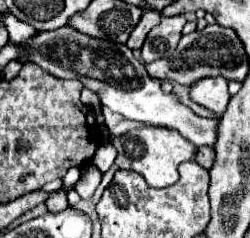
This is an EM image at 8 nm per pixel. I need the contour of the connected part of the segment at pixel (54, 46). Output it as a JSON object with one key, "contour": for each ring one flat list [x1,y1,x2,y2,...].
{"contour":[[62,26,58,30,36,32,36,36,22,42,20,46,24,48,22,56,18,58,20,64,38,64,44,72,50,72,62,80,78,78,84,88,96,92,100,104,108,106,112,112,118,112,128,120,174,128,196,146,214,146,218,122,212,118,196,116,190,108,180,104,174,94,164,94,160,90,160,80,148,76,144,64,134,58,126,44,90,38,72,26]]}

